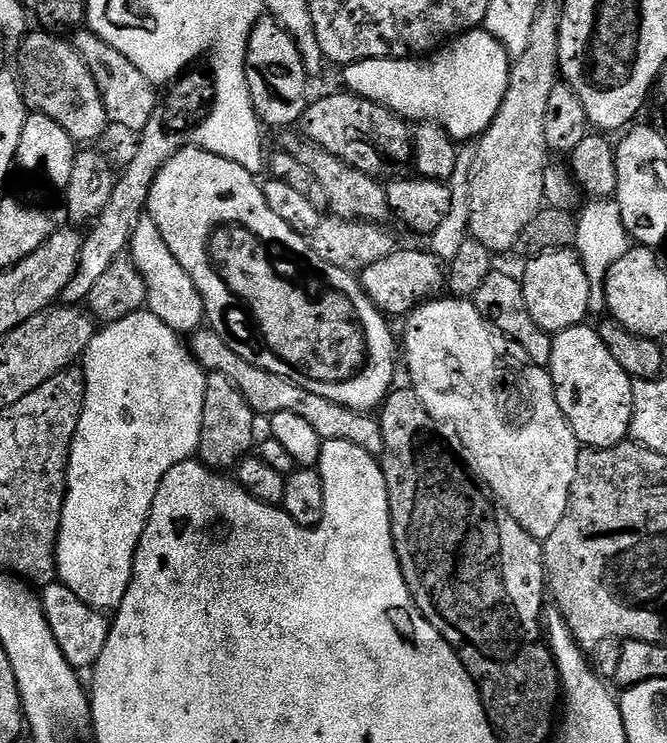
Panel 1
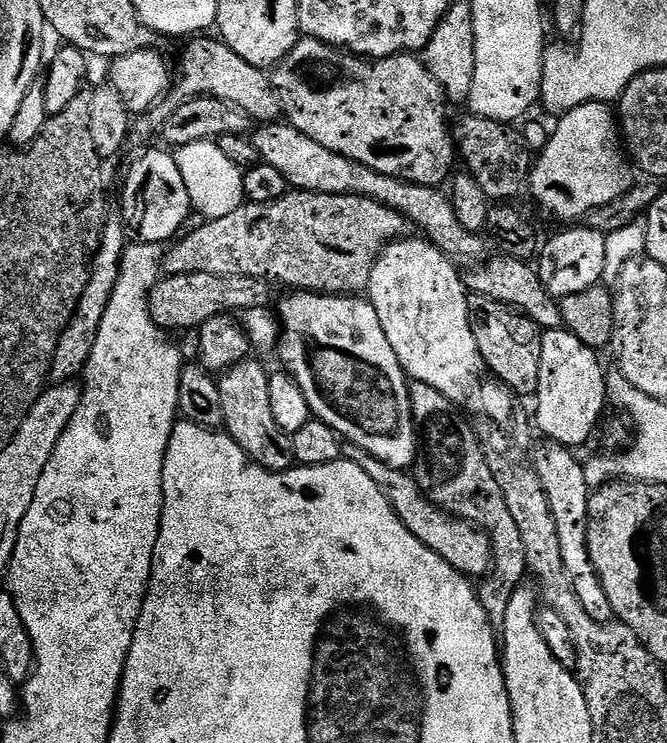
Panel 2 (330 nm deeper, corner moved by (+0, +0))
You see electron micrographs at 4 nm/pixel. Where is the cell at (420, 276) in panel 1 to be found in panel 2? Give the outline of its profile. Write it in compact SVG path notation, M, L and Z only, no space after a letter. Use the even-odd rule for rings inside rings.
M499 254L491 260L485 259L483 262L476 262L467 273L463 273L462 279L465 288L473 296L485 296L499 304L507 304L515 311L525 315L529 320L533 320L541 330L561 327L564 323L560 313L560 305L557 297L551 296L542 286L539 271L529 261L515 260L507 254Z

